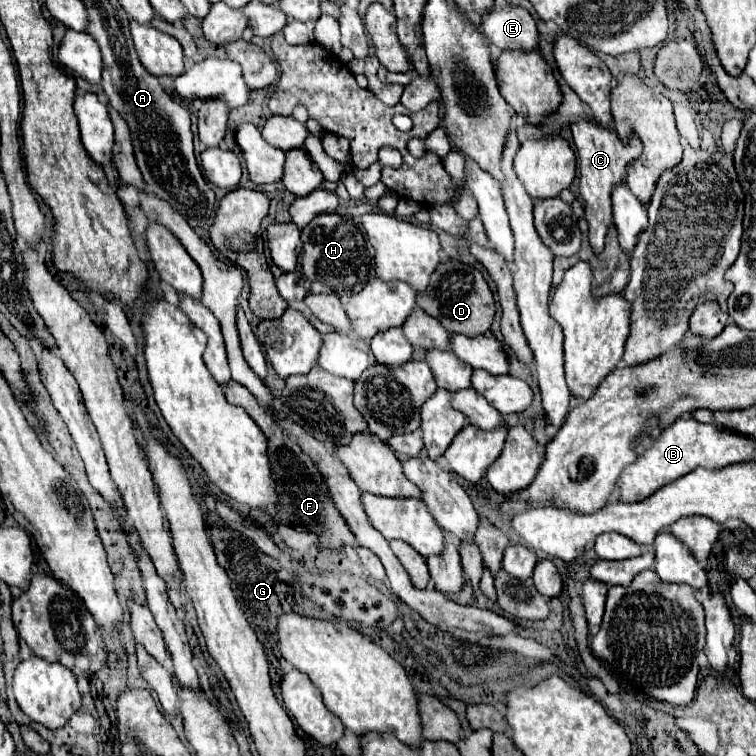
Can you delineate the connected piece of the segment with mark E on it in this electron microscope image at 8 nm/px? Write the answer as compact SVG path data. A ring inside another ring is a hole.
M495 7L485 15L481 29L499 49L531 51L539 43L535 21L523 7Z

